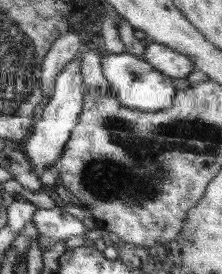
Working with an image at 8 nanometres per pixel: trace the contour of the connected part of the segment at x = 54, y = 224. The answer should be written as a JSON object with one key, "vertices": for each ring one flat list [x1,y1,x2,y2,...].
{"vertices":[[58,206,51,209,38,208,31,224,35,224,33,228,37,230,39,238,49,238,50,246,70,236,85,235,86,231,89,232,81,220]]}

